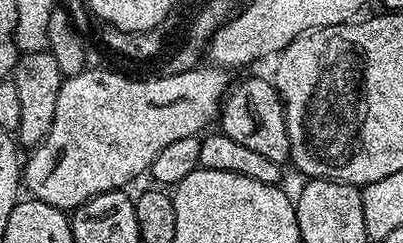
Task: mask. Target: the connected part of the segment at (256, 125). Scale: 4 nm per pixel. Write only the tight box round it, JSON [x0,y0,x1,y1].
[221,76,291,166]

